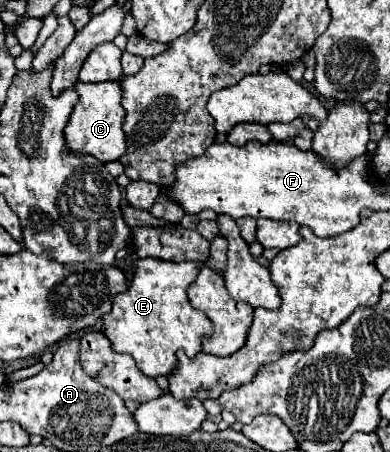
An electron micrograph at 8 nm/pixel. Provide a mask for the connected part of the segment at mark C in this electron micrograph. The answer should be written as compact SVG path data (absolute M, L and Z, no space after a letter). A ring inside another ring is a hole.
M114 81L76 83L78 101L64 127L66 147L78 155L94 155L98 161L118 161L126 153L126 137L122 135L122 87Z

